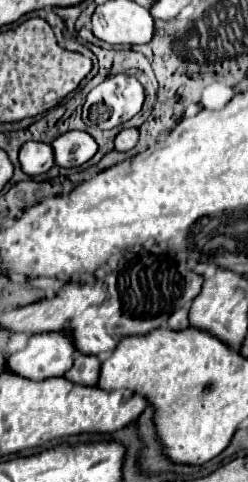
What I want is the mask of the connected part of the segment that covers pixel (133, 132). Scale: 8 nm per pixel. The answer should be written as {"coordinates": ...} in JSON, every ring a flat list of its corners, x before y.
{"coordinates":[[123,129,117,137,115,137,115,149,117,151,129,151,135,147,139,139,139,131,137,129]]}

